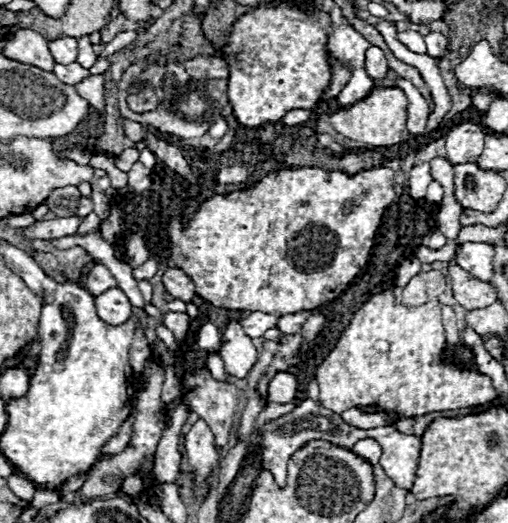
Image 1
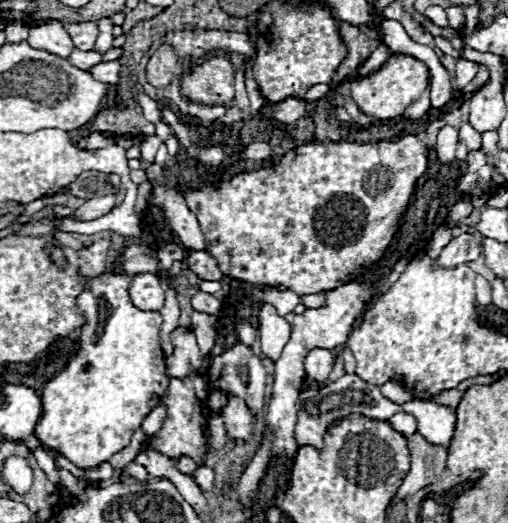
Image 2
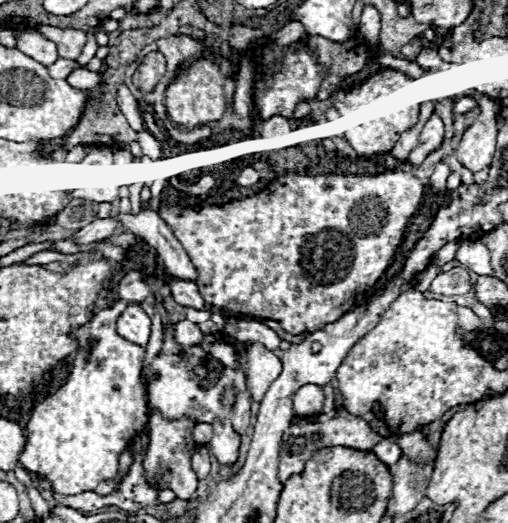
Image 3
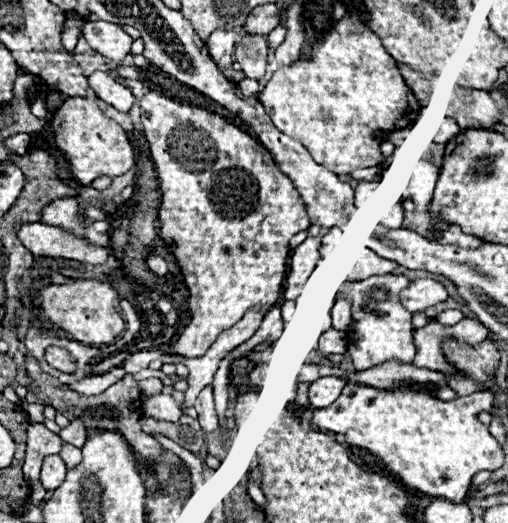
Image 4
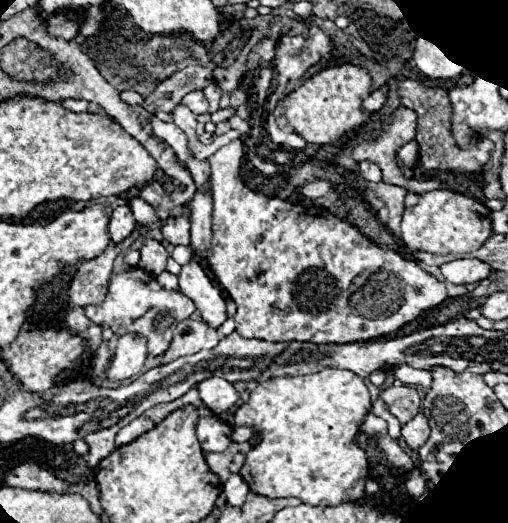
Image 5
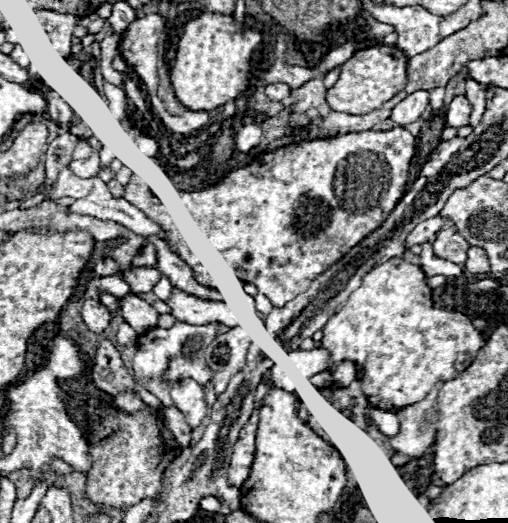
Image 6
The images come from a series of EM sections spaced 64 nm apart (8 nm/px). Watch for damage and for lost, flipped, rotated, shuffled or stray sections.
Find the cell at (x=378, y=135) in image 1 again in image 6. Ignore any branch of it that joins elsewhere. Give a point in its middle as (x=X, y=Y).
(x=372, y=76)

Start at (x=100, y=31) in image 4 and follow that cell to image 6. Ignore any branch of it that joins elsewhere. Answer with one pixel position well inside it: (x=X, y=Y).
(x=458, y=115)

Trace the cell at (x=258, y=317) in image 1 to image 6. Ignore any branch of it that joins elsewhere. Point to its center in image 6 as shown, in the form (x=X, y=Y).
(x=188, y=309)

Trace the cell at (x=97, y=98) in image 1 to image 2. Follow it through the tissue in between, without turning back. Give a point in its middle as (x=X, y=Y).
(x=110, y=74)

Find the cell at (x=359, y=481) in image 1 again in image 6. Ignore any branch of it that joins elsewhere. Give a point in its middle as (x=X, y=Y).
(x=297, y=477)

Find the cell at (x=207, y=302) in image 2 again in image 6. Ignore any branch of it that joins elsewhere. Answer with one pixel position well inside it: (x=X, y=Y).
(x=136, y=314)

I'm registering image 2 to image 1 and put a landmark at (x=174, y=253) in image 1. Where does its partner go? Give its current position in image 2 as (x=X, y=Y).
(x=203, y=234)

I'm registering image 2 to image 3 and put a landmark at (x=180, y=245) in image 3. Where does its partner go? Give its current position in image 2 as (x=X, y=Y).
(x=192, y=217)

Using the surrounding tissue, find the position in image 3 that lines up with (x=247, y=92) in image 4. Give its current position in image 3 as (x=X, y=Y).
(x=420, y=275)

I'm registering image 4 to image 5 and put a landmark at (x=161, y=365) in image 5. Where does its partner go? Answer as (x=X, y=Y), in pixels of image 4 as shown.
(x=401, y=266)

